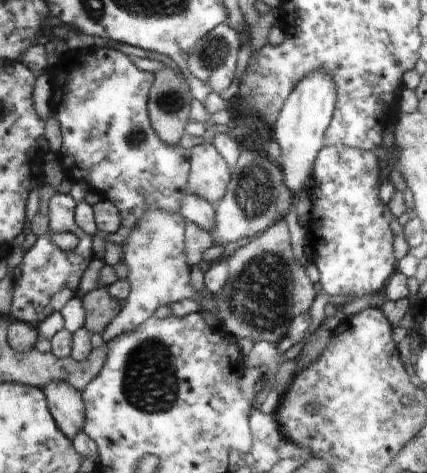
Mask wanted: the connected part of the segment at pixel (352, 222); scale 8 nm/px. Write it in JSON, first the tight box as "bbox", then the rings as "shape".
{"bbox":[307,146,397,297],"shape":[[[348,146],[322,147],[314,160],[313,178],[318,187],[309,190],[310,218],[307,222],[307,234],[312,251],[312,262],[318,268],[322,290],[329,296],[372,297],[385,290],[386,283],[397,271],[394,258],[394,233],[390,228],[392,212],[388,204],[380,200],[382,170],[374,151],[360,150]]]}

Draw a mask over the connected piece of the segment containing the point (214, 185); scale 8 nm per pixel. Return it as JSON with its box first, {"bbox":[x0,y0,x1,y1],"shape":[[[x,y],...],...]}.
{"bbox":[187,142,232,205],"shape":[[[203,142],[190,149],[187,193],[217,205],[228,188],[232,170],[213,143]]]}

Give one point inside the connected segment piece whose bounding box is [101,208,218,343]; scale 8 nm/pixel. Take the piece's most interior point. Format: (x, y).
(158, 275)

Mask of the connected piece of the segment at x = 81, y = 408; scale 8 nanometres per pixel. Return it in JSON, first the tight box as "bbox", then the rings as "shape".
{"bbox":[43,381,85,441],"shape":[[[51,381],[43,390],[54,422],[72,441],[78,431],[84,430],[85,403],[81,391],[62,381]]]}

